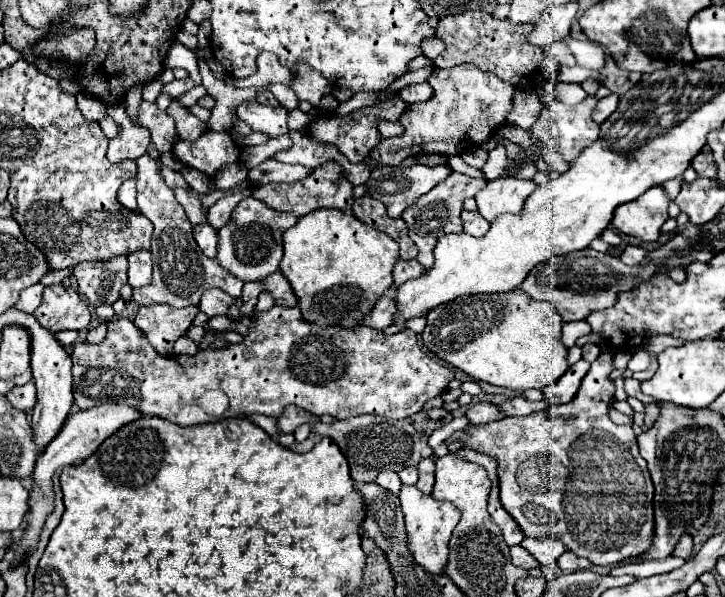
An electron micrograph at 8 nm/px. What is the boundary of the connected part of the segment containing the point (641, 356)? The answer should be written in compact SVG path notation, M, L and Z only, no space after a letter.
M640 349L632 359L628 362L628 369L634 372L641 372L644 369L648 369L648 359L650 359L650 353L646 349Z

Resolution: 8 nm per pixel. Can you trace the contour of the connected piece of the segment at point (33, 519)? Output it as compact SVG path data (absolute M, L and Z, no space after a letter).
M104 403L104 405L90 407L86 411L78 411L78 413L68 417L68 421L60 429L60 433L52 439L52 443L44 449L44 453L36 461L36 467L34 467L34 473L32 473L32 491L30 491L30 499L28 499L30 509L26 513L26 529L24 529L22 539L14 547L14 561L12 563L18 563L20 559L24 559L32 551L32 547L38 543L38 535L40 535L40 531L44 527L46 517L54 509L54 503L52 503L52 497L54 497L54 493L52 493L52 475L54 475L56 467L72 465L76 461L84 459L84 451L86 451L86 459L88 459L100 447L100 443L104 439L114 435L116 429L140 419L140 417L142 417L140 411L136 411L134 407L128 407L126 403Z

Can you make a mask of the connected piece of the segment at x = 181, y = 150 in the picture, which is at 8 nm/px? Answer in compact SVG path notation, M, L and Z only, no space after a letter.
M206 131L196 141L178 141L172 149L174 157L186 167L198 169L212 177L224 165L240 159L240 149L226 131Z

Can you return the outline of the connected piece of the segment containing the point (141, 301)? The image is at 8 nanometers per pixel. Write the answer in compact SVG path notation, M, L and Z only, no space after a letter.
M142 155L138 161L138 211L146 215L154 225L152 235L152 261L154 273L152 283L148 287L132 289L132 301L138 305L152 305L152 303L166 303L170 307L182 309L200 303L200 295L206 289L222 289L230 297L238 299L242 293L242 281L236 279L230 271L224 271L216 259L206 257L192 237L192 223L188 221L182 205L176 201L174 193L164 185L160 177L158 163L148 155Z

